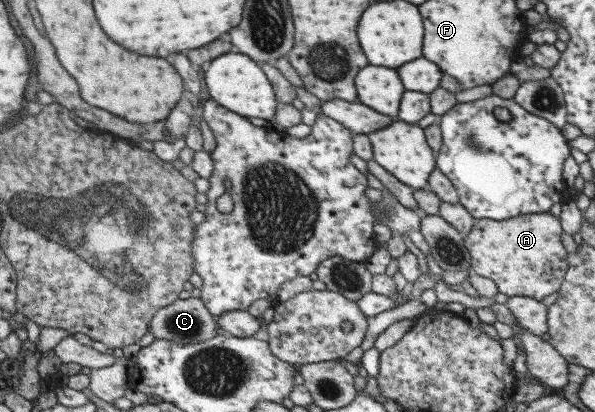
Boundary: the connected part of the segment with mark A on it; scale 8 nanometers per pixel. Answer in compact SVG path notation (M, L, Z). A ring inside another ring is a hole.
M548 211L497 221L488 217L477 219L463 236L470 257L468 270L492 280L506 296L529 296L540 301L558 290L568 266L567 252L561 243L562 233L560 221Z

